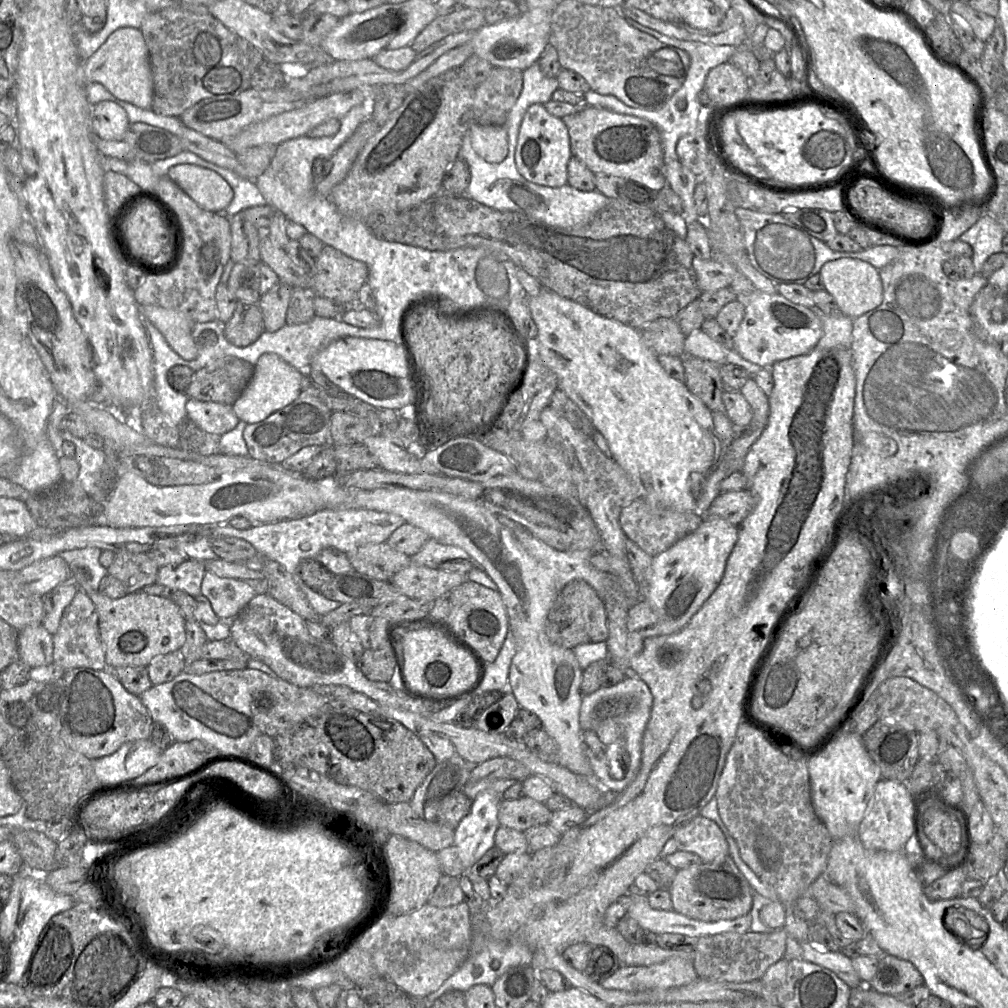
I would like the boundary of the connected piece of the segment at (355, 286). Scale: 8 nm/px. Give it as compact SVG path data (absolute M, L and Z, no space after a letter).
M324 245L316 259L316 270L312 277L312 288L316 295L340 302L358 298L363 284L367 283L368 266L351 258L334 247Z

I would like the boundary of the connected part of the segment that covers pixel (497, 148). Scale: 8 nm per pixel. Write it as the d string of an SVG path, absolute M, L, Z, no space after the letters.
M473 123L469 127L475 152L489 163L500 163L508 155L508 134L504 126Z

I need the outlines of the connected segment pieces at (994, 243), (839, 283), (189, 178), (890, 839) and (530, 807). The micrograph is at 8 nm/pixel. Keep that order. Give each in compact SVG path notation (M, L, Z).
M983 214L958 240L968 243L973 250L972 262L976 274L981 274L983 264L994 253L1002 251L1004 228L991 215Z
M837 259L823 264L818 274L825 290L833 296L841 312L852 319L877 308L883 300L879 270L869 263L855 259Z
M189 164L175 165L166 177L177 184L202 209L224 214L234 192L220 175L203 167Z
M880 779L858 828L863 846L871 851L902 851L914 832L916 806L906 783Z
M524 796L517 800L502 799L498 810L500 826L525 832L527 829L548 824L552 812L544 803Z

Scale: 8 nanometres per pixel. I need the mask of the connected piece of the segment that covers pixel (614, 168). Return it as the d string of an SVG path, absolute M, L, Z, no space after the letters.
M591 106L579 113L565 116L563 121L569 131L572 156L581 160L592 172L627 178L654 191L659 191L667 185L660 133L648 120Z

